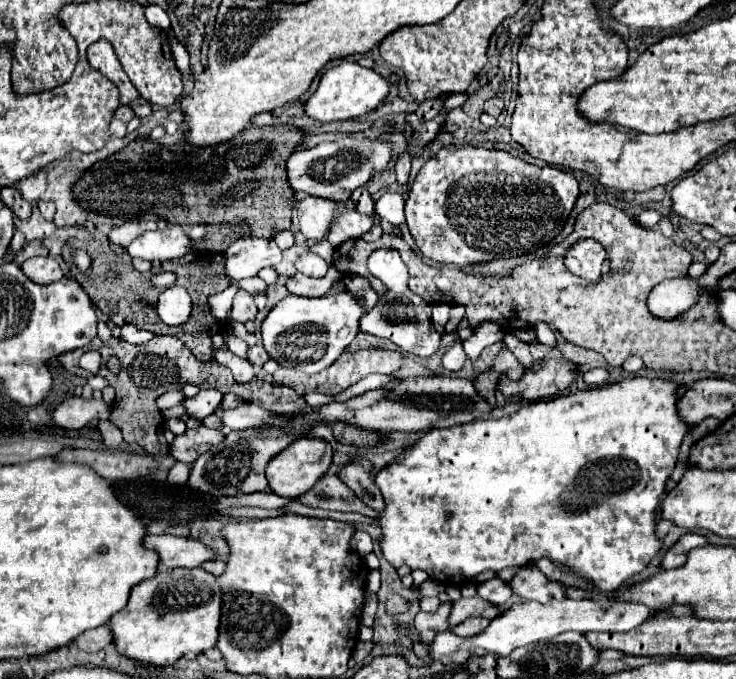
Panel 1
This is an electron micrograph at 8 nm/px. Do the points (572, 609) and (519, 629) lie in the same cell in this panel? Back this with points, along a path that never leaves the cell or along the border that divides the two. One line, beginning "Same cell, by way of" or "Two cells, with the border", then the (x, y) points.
Same cell, by way of (548, 620)

